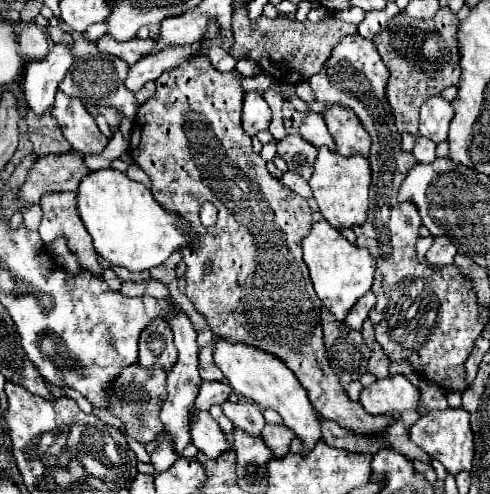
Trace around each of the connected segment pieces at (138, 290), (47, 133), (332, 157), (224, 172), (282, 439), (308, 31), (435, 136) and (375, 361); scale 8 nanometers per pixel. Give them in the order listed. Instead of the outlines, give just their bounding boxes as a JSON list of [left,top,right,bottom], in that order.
[[120,277,154,297],[26,108,72,156],[308,148,370,228],[130,54,394,438],[262,424,292,456],[230,8,356,84],[420,96,454,144],[368,342,390,378]]

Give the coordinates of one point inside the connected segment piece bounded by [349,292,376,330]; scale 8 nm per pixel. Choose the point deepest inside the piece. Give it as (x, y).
(360, 310)

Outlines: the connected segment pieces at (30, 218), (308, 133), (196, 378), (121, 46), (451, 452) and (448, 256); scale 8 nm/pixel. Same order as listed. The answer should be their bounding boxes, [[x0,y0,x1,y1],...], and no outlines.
[[22,204,42,230],[292,112,336,150],[162,312,202,454],[96,36,154,66],[410,408,474,476],[426,238,456,268]]

